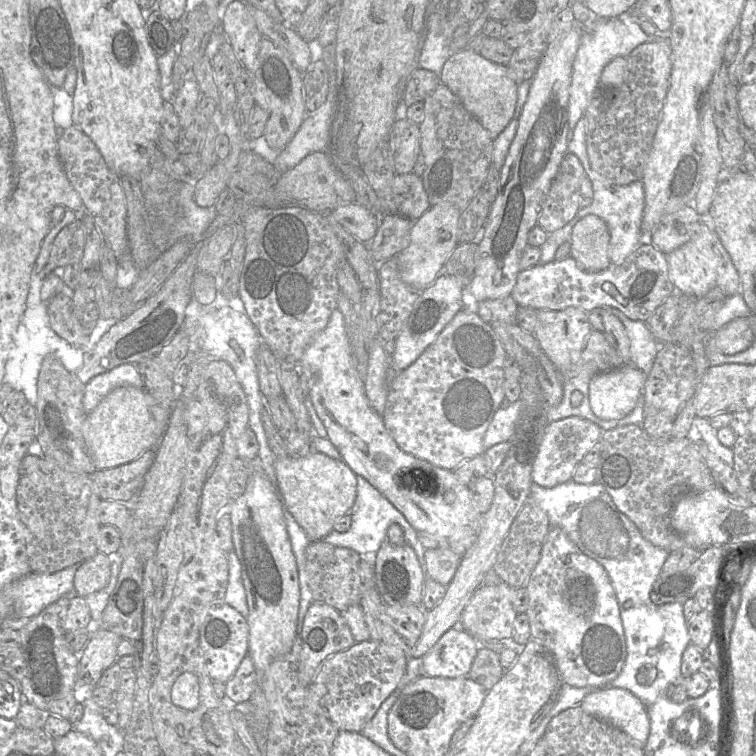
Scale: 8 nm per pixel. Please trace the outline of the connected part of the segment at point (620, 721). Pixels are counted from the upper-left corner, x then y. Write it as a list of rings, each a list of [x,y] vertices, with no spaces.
[[[605,686],[589,693],[580,704],[582,710],[619,728],[636,743],[645,745],[650,733],[647,706],[630,691],[623,688]]]

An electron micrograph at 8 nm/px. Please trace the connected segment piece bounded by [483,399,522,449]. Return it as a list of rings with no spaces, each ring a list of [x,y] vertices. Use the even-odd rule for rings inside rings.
[[[520,399],[512,403],[504,401],[503,405],[494,414],[484,435],[485,449],[504,441],[510,441],[516,430],[522,408]]]

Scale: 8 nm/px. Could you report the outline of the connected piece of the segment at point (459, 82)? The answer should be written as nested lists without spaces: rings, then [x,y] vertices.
[[[465,48],[452,52],[445,62],[440,82],[447,86],[495,139],[512,120],[517,103],[518,84],[509,77],[507,66],[493,63],[478,52]]]

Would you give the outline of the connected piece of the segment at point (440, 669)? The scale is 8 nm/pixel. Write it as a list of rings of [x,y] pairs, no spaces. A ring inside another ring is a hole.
[[[461,626],[446,631],[421,659],[422,673],[431,677],[468,676],[479,642]]]

